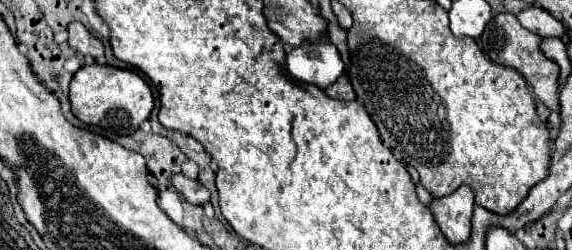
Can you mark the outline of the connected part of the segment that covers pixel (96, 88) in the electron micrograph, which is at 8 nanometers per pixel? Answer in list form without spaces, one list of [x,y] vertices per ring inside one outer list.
[[[102,64],[82,66],[74,74],[70,82],[70,102],[72,112],[78,120],[90,126],[110,128],[118,134],[134,134],[140,124],[148,120],[154,108],[154,96],[150,86],[136,72]]]

